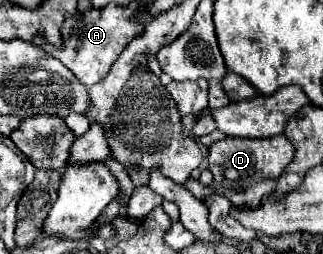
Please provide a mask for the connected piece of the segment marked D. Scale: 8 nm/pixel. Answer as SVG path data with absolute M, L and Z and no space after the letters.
M275 135L275 137L267 137L267 139L239 139L239 137L225 137L217 143L213 143L209 147L209 171L213 173L213 181L219 183L225 189L247 189L253 183L261 181L261 179L275 179L283 173L283 169L291 163L295 155L293 145L289 143L289 139L285 135Z

